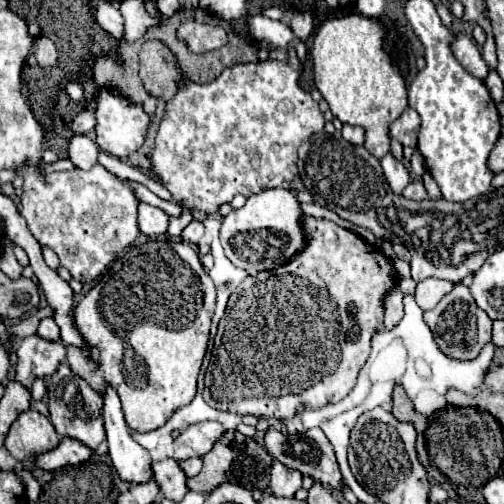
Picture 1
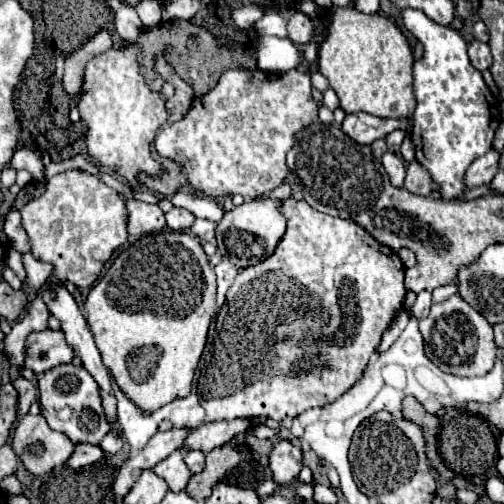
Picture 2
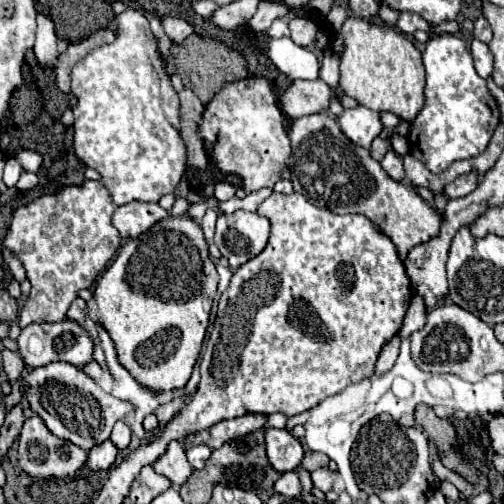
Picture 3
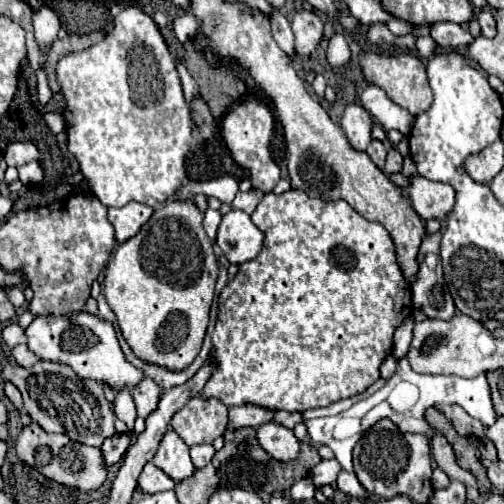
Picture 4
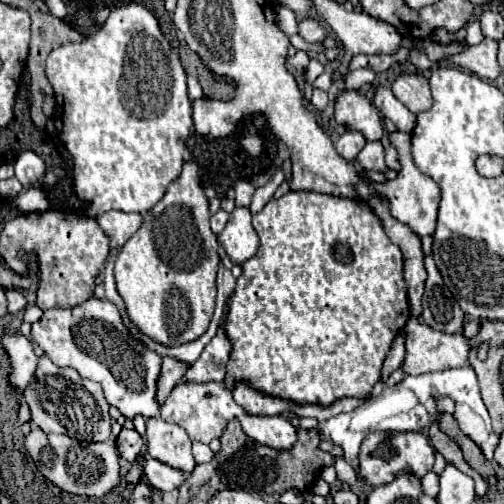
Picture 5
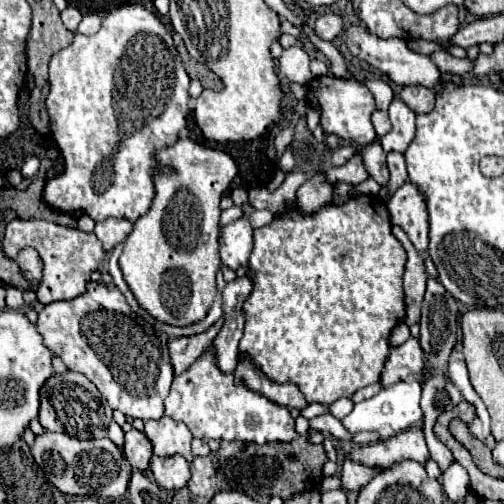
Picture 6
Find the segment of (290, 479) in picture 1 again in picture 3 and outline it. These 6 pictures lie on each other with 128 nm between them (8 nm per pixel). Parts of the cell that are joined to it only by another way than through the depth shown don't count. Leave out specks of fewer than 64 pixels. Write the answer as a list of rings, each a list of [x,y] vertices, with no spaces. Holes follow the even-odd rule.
[[[268,428],[266,430],[266,454],[272,468],[280,474],[296,470],[302,462],[302,444],[286,430]]]

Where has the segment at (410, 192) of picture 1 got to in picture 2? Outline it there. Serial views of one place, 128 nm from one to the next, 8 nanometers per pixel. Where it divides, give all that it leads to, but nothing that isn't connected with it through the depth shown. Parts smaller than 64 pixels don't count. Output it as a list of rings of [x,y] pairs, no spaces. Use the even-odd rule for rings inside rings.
[[[412,160],[408,164],[408,170],[406,170],[404,188],[412,194],[418,194],[418,196],[430,196],[432,190],[438,190],[438,184],[430,178],[428,170],[420,162]]]

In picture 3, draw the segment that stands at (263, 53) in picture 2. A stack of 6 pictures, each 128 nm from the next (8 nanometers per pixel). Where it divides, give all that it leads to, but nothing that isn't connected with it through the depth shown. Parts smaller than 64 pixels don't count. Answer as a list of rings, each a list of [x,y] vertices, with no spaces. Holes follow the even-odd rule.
[[[266,34],[266,56],[268,60],[292,80],[316,80],[318,58],[308,48],[296,46],[290,38],[272,38]]]

